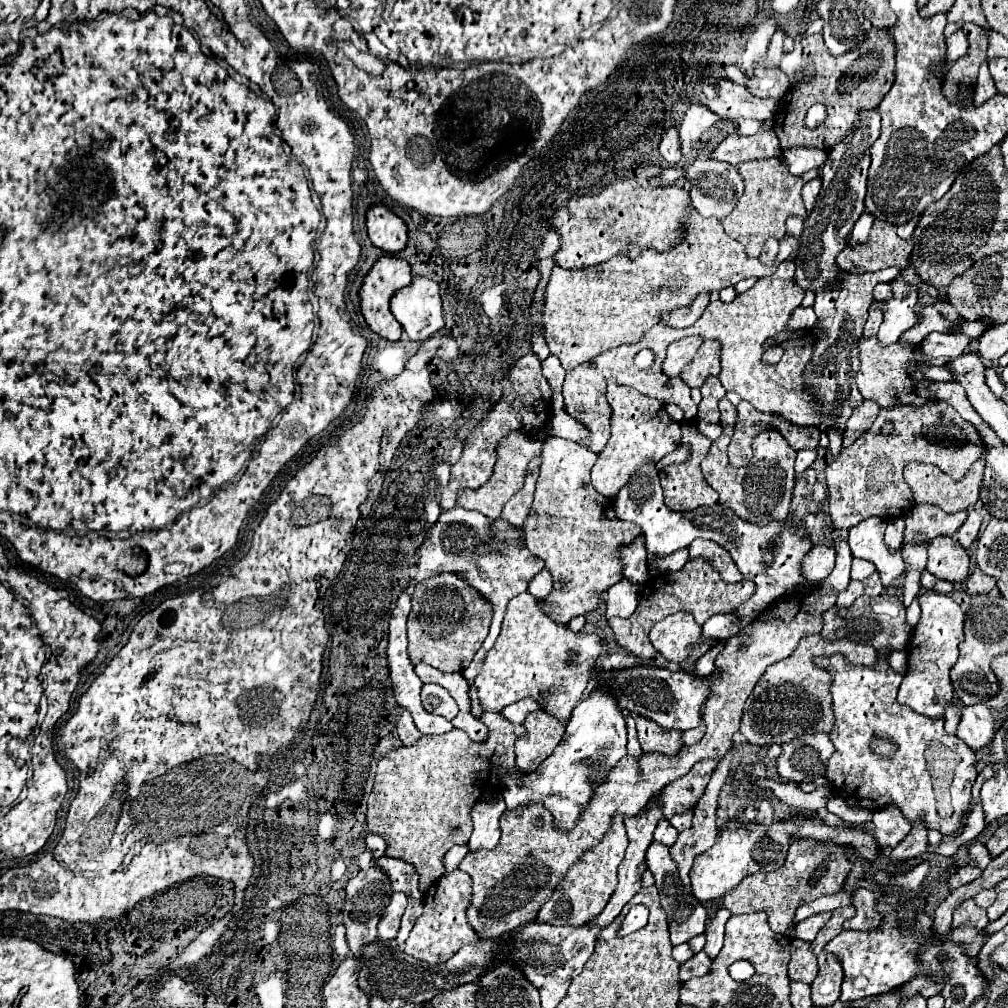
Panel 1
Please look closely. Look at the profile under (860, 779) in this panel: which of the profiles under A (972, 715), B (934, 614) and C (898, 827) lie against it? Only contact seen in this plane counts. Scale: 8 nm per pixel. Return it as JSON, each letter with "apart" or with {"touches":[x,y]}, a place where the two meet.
{"A":{"touches":[965,744]},"B":{"touches":[910,707]},"C":{"touches":[898,809]}}

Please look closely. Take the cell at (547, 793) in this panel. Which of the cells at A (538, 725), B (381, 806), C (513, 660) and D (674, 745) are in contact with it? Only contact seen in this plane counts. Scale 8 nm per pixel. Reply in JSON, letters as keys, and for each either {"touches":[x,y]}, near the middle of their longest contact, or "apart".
{"A":{"touches":[548,756]},"B":{"touches":[502,776]},"C":{"touches":[571,712]},"D":{"touches":[637,734]}}

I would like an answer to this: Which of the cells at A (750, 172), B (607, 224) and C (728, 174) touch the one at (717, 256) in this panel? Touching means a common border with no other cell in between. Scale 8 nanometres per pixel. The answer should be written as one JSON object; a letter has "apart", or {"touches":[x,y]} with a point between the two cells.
{"A":{"touches":[742,244]},"B":{"touches":[639,253]},"C":{"touches":[703,215]}}

